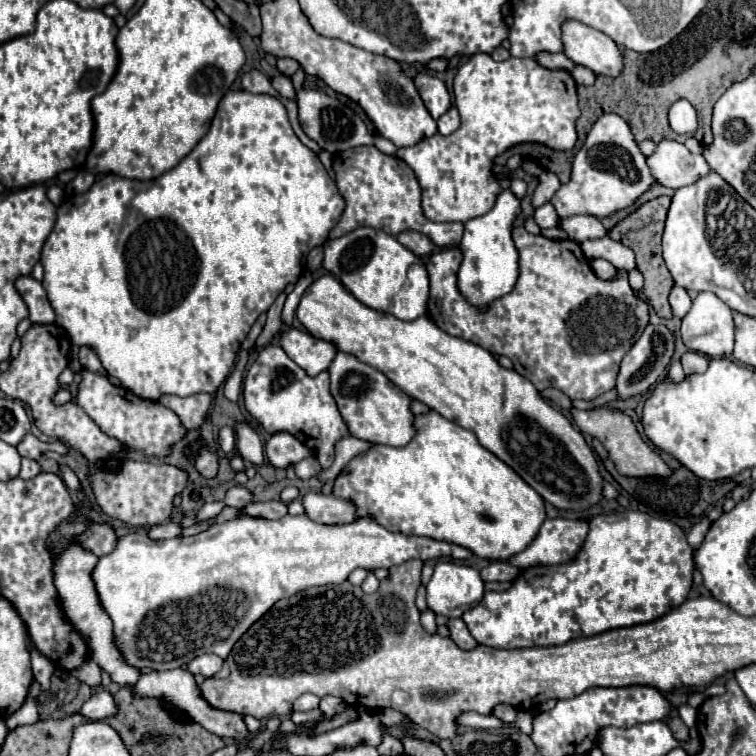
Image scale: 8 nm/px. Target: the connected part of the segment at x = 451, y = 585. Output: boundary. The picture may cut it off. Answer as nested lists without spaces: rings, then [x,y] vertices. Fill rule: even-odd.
[[[453,560],[440,561],[427,584],[427,606],[435,614],[461,618],[463,612],[477,606],[483,598],[483,580],[479,572]]]

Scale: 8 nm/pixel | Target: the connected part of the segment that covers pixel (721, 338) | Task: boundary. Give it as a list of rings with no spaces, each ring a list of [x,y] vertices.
[[[699,292],[697,298],[693,300],[691,310],[683,318],[681,338],[689,350],[701,352],[709,358],[731,356],[733,352],[733,310],[723,300],[719,300],[713,292]]]

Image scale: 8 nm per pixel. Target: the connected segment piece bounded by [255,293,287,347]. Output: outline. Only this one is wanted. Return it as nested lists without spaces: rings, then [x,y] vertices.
[[[281,293],[267,311],[266,323],[263,331],[255,342],[256,347],[264,347],[270,344],[273,337],[279,333],[280,328],[282,328],[283,325],[281,321],[281,312],[286,297],[287,295],[285,293]]]

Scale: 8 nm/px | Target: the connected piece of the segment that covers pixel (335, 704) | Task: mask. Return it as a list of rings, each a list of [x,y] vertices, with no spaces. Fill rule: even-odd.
[[[323,696],[319,708],[325,712],[327,718],[331,718],[333,714],[337,714],[345,708],[345,702],[341,702],[341,698],[337,698],[337,696]]]

